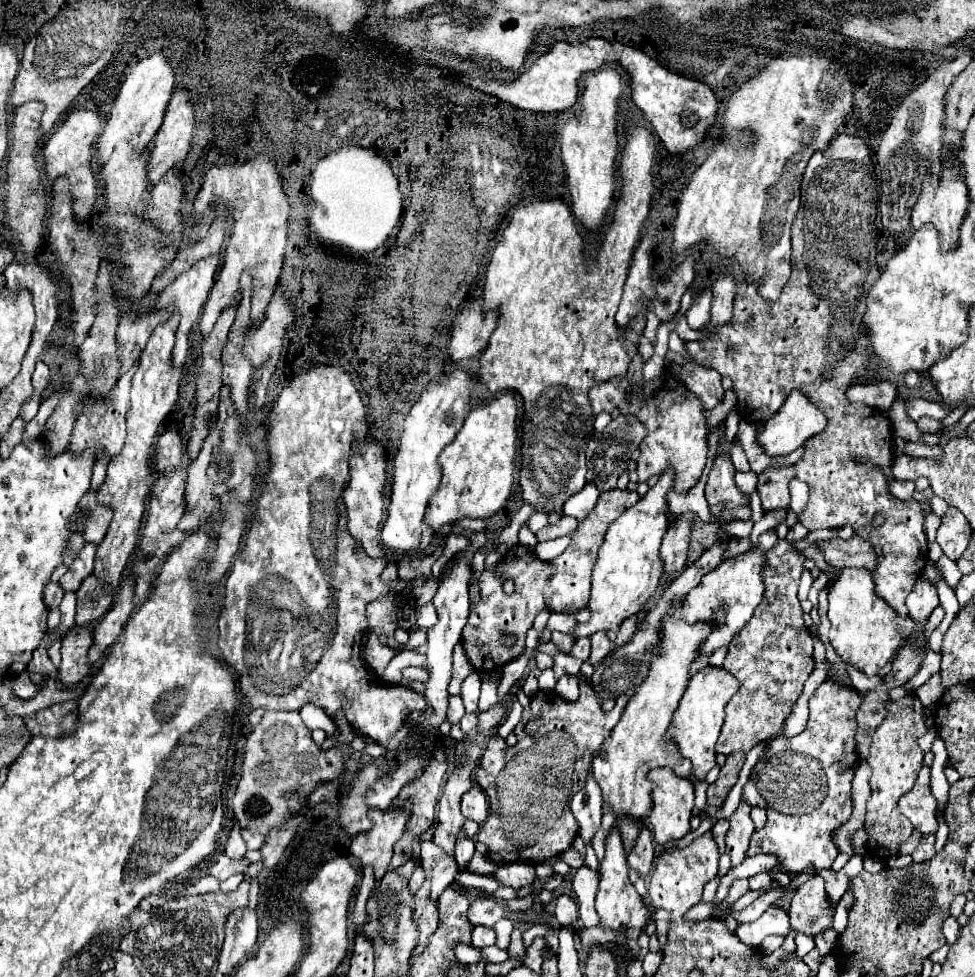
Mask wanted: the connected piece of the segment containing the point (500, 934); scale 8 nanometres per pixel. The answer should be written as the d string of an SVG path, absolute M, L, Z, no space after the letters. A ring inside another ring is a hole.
M503 918L497 926L495 926L495 930L497 930L497 946L499 946L499 948L507 948L507 946L509 946L509 934L511 934L513 926L511 926L511 922L509 922L507 918ZM501 924L503 924L505 928L501 928Z

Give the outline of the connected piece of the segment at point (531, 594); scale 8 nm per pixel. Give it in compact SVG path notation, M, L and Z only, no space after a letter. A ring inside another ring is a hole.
M615 488L611 492L603 492L599 496L595 510L585 520L581 520L579 528L573 532L569 548L555 560L543 562L531 552L521 552L521 546L515 546L505 554L505 558L497 564L493 572L489 572L487 568L483 570L483 574L479 576L481 600L471 610L469 622L463 628L463 648L477 672L489 672L495 666L497 668L505 666L509 660L517 658L523 652L525 634L533 626L533 620L541 610L549 608L555 612L563 610L575 612L587 606L587 600L591 596L591 572L595 568L603 536L607 534L609 524L615 522L637 500L639 494L629 490ZM503 578L511 578L515 582L515 592L511 596L503 594L501 582L497 582ZM503 636L515 636L515 644L503 646L501 644Z

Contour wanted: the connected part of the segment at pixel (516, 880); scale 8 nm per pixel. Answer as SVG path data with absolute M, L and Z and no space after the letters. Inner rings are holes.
M501 864L495 870L495 876L505 886L513 886L513 888L531 886L535 880L535 864Z

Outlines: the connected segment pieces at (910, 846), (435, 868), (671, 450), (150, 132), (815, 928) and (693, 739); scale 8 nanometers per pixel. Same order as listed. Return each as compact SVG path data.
M913 830L911 838L901 844L899 854L913 854L913 852L917 850L917 846L919 846L919 840L921 840L921 832L919 832L919 830Z
M427 840L421 844L421 858L423 858L423 868L427 876L431 876L431 898L437 898L447 886L455 882L455 876L461 872L461 868L457 866L455 854L445 854L433 840Z
M637 352L635 360L631 360L627 376L619 380L607 380L593 384L589 390L589 404L593 414L607 412L611 414L615 408L621 414L633 414L645 426L647 436L639 446L641 456L637 460L639 482L647 482L651 476L659 476L669 464L675 468L675 490L685 492L697 484L707 460L707 434L709 424L705 418L705 406L699 396L695 396L687 384L679 378L673 368L665 368L661 376L653 380L643 378L643 356Z
M155 52L153 56L141 60L133 66L133 70L127 74L127 78L121 86L119 96L113 102L113 108L109 112L109 122L97 142L99 144L97 146L99 164L105 164L109 160L113 146L123 138L131 140L137 152L143 150L153 140L155 132L163 124L163 116L165 116L167 104L171 100L173 86L175 86L175 68L171 66L171 58L165 52Z
M813 876L807 880L791 900L791 926L799 932L817 936L833 924L833 904L825 890L825 880Z
M705 666L701 668L689 682L687 692L683 694L679 708L675 710L675 716L669 726L669 736L677 740L679 750L685 758L691 760L693 764L693 776L697 780L705 780L707 772L715 766L715 742L719 736L719 728L723 726L723 712L727 706L727 700L739 690L739 680L731 676L721 666Z

